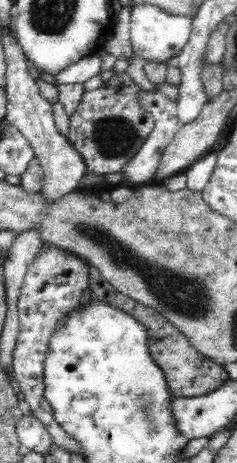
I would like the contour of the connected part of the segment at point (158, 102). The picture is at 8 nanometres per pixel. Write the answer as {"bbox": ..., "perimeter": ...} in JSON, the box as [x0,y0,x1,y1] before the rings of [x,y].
{"bbox":[118,90,183,187],"perimeter":[[[141,90],[138,93],[139,105],[146,109],[154,117],[154,126],[147,139],[141,144],[138,152],[118,172],[124,175],[124,183],[129,187],[139,187],[154,179],[164,149],[173,141],[175,135],[183,126],[177,115],[177,104],[169,100],[163,93],[158,91]]]}

